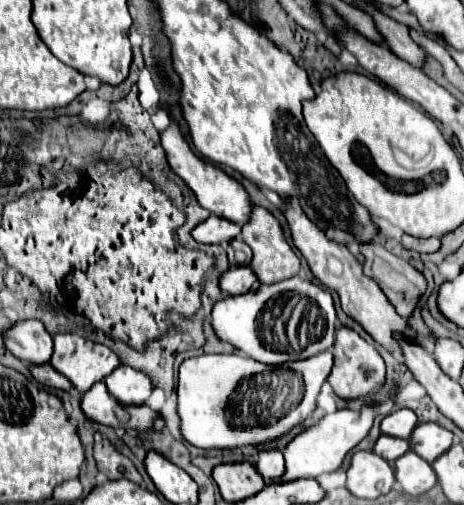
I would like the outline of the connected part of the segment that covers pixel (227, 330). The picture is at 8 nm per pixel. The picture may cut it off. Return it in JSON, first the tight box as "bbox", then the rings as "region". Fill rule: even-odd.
{"bbox":[213,276,337,364],"region":[[[299,276],[277,284],[261,284],[257,290],[249,290],[241,296],[225,296],[213,306],[213,330],[217,336],[265,364],[285,364],[329,350],[335,342],[335,322],[337,316],[331,294],[309,280],[301,280]]]}

